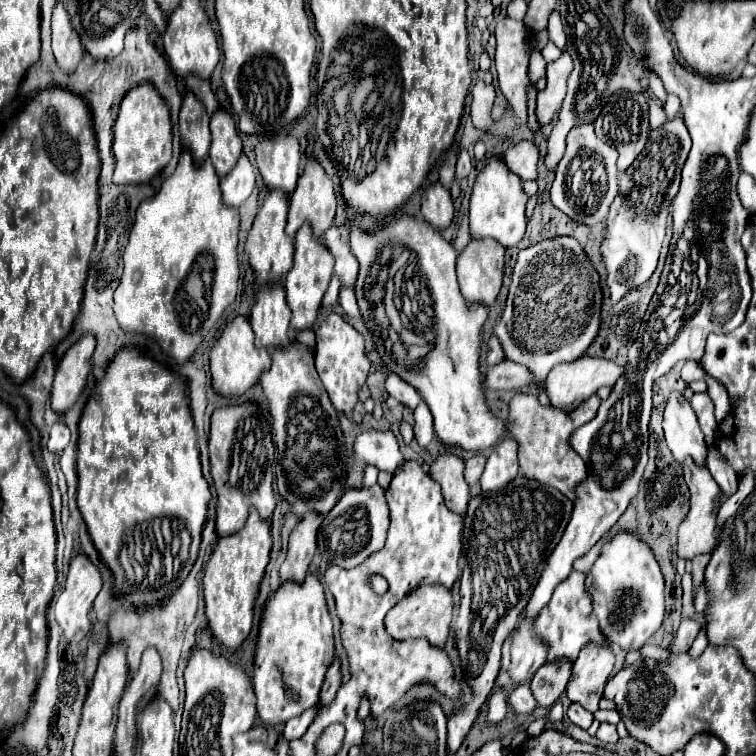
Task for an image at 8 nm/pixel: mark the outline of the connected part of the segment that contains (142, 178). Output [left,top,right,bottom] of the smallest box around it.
[114,83,172,183]

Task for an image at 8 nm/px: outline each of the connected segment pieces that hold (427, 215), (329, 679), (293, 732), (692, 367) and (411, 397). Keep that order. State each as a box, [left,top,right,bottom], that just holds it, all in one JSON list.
[[422,183,454,229],[320,659,342,705],[282,709,318,741],[682,363,702,383],[386,373,420,409]]

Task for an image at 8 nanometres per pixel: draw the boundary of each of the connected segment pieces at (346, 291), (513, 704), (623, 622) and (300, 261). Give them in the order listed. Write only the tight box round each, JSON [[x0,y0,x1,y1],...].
[[338,287,360,317],[510,685,536,717],[586,529,664,651],[284,223,334,331]]

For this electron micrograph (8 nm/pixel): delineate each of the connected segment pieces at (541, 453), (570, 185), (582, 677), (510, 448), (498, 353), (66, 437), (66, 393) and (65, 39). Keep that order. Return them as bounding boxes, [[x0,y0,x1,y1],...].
[[508,393,600,503],[550,125,618,227],[566,645,614,713],[480,437,518,491],[484,337,504,365],[48,421,70,453],[52,335,96,413],[52,1,84,73]]

